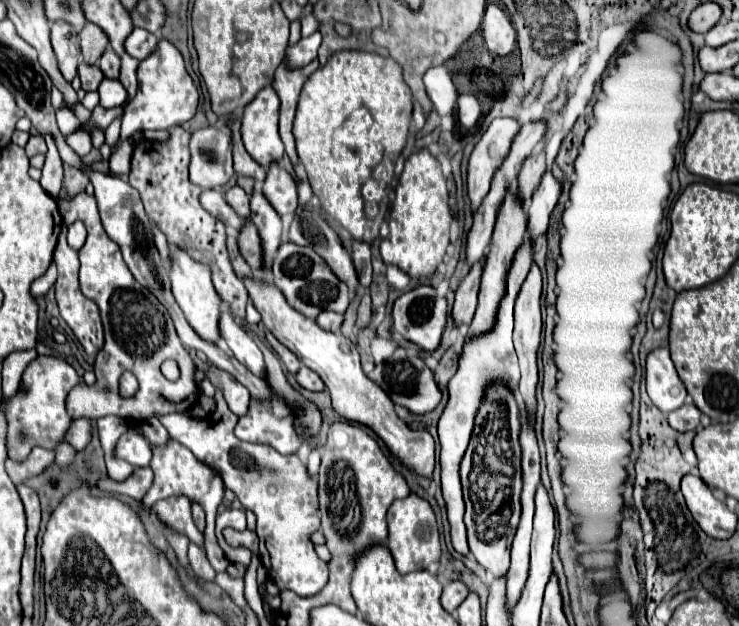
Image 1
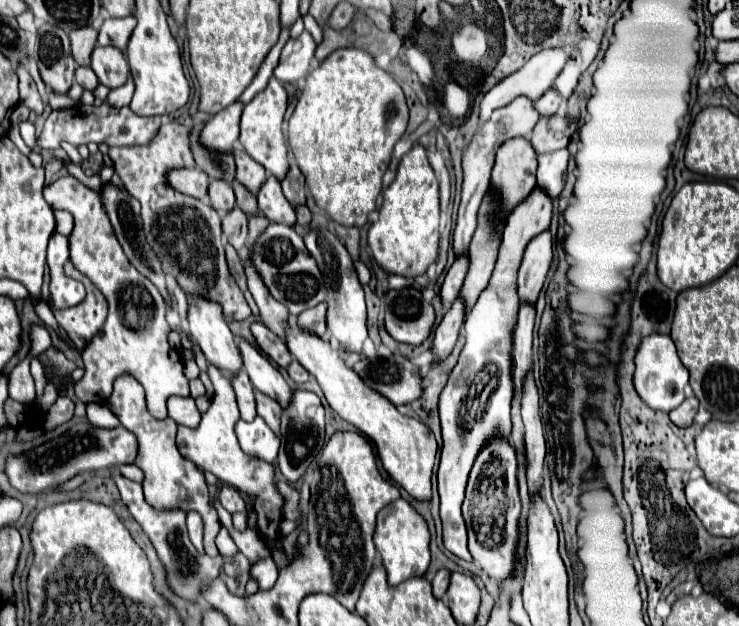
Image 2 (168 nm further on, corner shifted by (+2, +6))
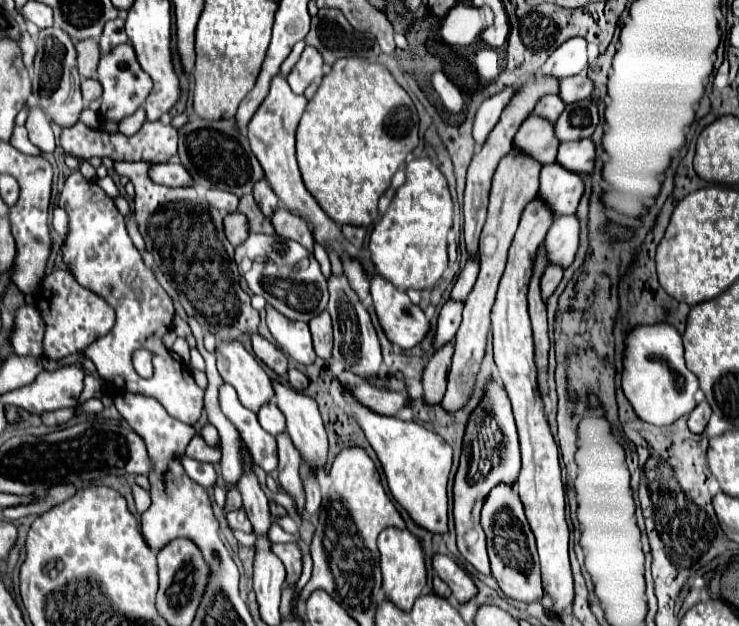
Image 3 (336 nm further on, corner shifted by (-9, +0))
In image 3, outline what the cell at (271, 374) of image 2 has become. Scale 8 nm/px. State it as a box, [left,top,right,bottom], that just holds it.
[271,378,327,470]

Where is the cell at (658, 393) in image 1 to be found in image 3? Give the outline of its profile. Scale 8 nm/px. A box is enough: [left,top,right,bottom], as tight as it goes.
[623,326,697,426]

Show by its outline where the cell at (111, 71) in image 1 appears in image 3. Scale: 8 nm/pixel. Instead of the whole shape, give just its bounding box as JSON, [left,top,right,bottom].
[97,44,151,120]

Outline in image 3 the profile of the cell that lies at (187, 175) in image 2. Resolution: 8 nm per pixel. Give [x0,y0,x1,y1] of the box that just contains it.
[151,162,195,188]

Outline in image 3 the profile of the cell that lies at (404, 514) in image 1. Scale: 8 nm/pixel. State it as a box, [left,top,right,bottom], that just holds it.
[379,528,427,610]

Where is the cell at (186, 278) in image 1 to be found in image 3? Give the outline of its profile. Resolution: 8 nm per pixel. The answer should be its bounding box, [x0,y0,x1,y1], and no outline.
[215,340,273,412]

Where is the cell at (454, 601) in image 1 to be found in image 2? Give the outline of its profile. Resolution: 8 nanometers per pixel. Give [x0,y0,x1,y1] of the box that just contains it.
[432,570,448,598]

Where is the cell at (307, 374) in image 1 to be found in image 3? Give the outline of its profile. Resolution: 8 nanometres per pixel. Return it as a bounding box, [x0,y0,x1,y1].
[289,368,309,392]

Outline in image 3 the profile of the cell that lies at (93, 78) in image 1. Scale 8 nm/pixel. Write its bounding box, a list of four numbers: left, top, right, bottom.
[81,78,103,104]

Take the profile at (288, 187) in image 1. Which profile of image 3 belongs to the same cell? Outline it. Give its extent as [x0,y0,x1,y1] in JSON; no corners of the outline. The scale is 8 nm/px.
[271,206,313,252]

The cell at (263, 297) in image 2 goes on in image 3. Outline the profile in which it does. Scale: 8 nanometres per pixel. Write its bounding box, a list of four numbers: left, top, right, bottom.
[267,306,315,364]

